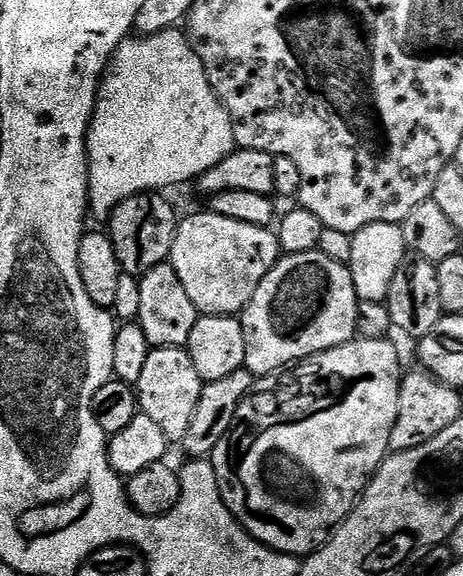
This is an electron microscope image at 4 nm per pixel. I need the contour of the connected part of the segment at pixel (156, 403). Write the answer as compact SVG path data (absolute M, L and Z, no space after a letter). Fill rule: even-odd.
M152 348L149 358L143 365L141 379L134 389L138 395L138 406L143 414L150 416L158 428L167 436L169 443L183 443L186 432L190 428L190 420L194 420L194 412L198 408L198 400L202 396L206 383L198 376L198 368L194 368L194 360L190 360L187 349L158 350Z

